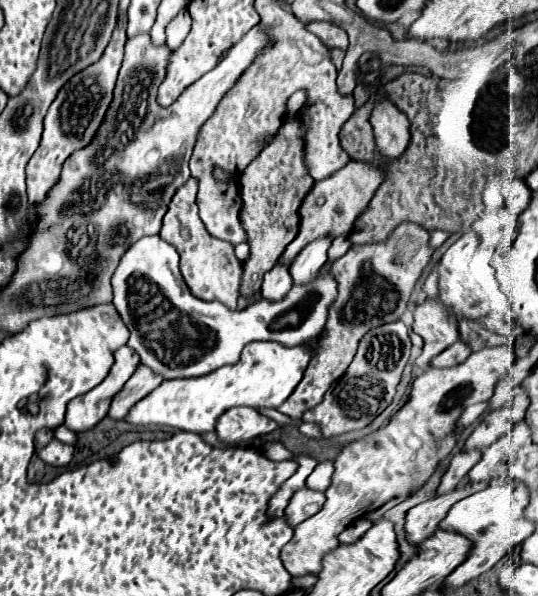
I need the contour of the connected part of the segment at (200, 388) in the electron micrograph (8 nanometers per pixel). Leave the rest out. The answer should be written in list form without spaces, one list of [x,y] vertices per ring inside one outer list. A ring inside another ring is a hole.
[[[316,339],[294,347],[284,347],[272,341],[248,343],[244,347],[242,359],[234,365],[224,365],[196,379],[164,381],[158,389],[154,389],[148,397],[144,397],[132,407],[126,421],[134,425],[168,425],[182,431],[208,433],[208,431],[214,431],[216,419],[230,407],[246,405],[254,409],[258,407],[278,409],[300,383],[304,369],[308,367],[308,361],[314,355],[314,349],[312,349],[314,343]]]

